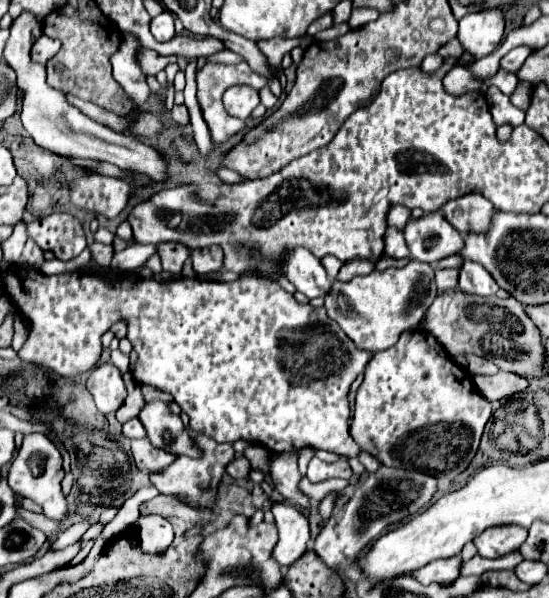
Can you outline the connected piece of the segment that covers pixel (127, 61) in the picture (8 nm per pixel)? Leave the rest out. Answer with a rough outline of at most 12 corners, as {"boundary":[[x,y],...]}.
{"boundary":[[125,35],[111,57],[113,77],[135,101],[151,97],[146,75],[135,61],[139,41]]}

